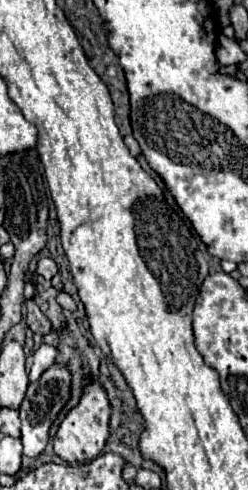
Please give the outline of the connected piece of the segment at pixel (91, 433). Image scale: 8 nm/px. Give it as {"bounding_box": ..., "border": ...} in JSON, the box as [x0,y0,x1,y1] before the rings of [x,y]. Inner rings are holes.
{"bounding_box":[54,372,110,464],"border":[[[88,372],[88,382],[82,390],[78,404],[72,410],[68,410],[66,418],[58,426],[58,432],[54,436],[54,452],[70,464],[88,462],[98,454],[102,454],[108,438],[110,438],[110,402],[102,384]]]}

